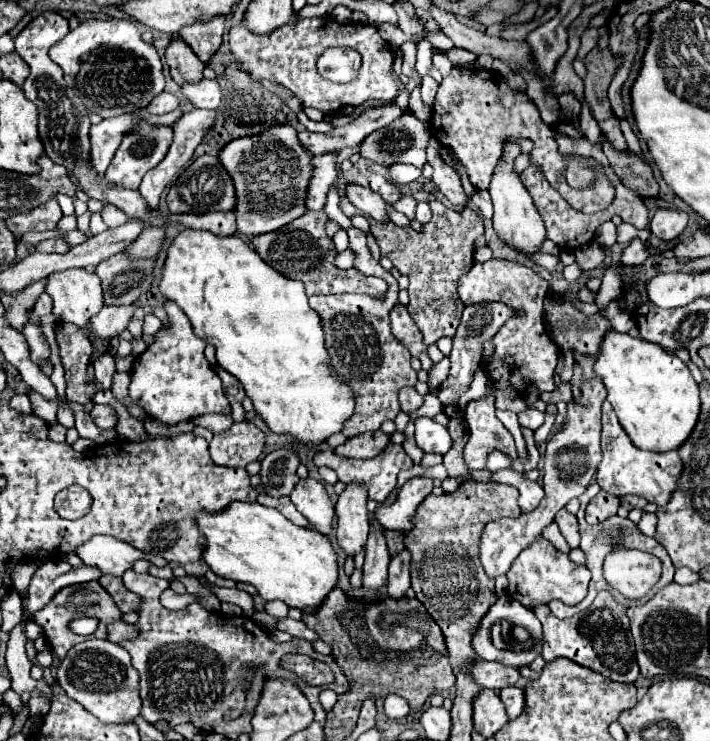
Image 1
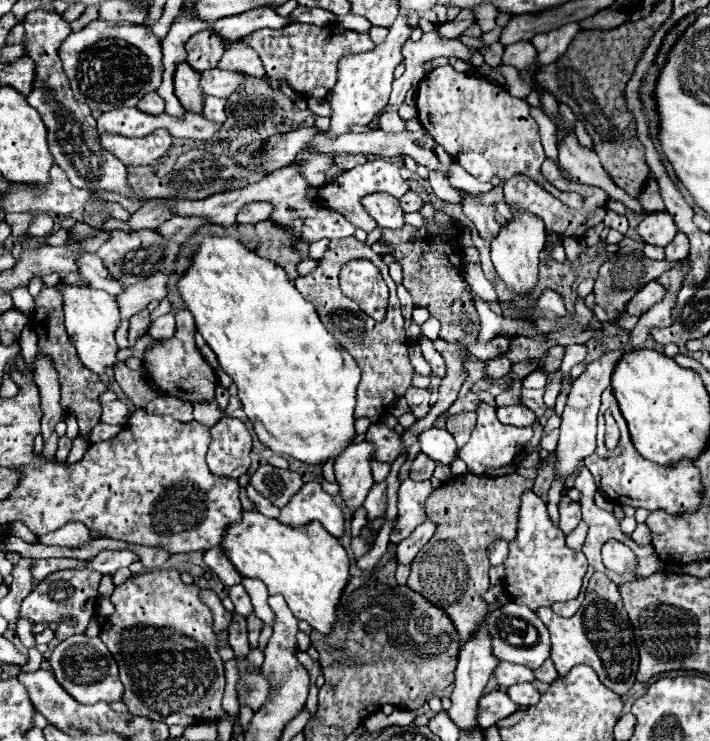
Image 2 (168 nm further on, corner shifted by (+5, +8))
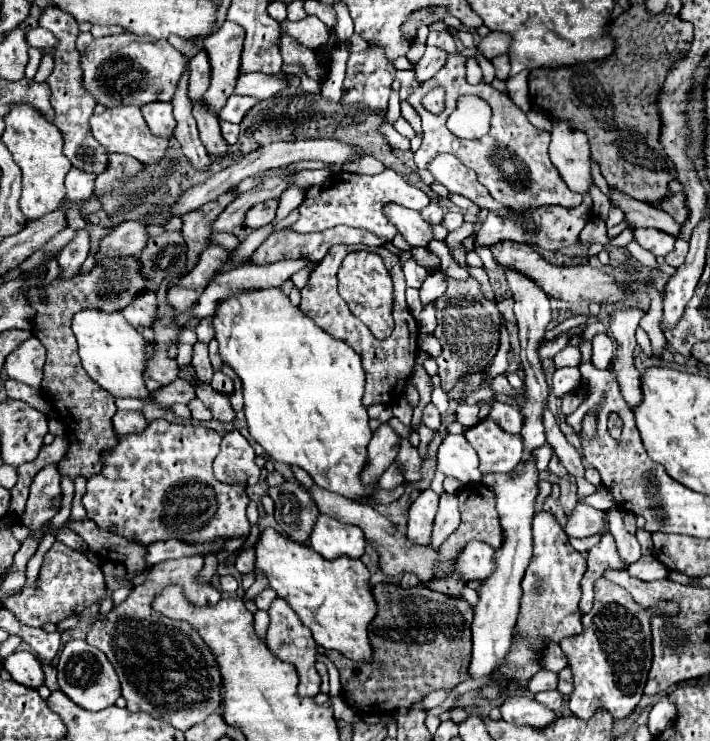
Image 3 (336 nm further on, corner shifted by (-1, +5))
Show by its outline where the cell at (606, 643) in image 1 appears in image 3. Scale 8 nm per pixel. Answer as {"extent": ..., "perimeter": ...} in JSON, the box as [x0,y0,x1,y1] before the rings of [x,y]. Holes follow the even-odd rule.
{"extent":[560,578,652,720],"perimeter":[[[598,578],[594,584],[596,602],[590,614],[582,616],[584,630],[576,636],[562,638],[560,648],[568,658],[574,676],[574,692],[568,706],[578,718],[592,718],[594,710],[604,706],[616,720],[626,718],[640,702],[646,676],[652,662],[650,642],[650,610],[640,608],[630,594],[618,584]]]}

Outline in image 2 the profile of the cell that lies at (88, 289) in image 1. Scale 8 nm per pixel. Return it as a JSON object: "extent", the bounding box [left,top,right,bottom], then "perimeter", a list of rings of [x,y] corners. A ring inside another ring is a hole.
{"extent":[60,285,120,375],"perimeter":[[[62,285],[60,291],[64,293],[66,333],[72,339],[82,365],[92,369],[96,375],[104,375],[106,367],[114,367],[118,363],[116,353],[120,347],[116,345],[114,333],[120,327],[120,311],[116,307],[116,301],[110,295],[106,295],[104,291],[92,289],[88,285],[82,285],[82,287]]]}

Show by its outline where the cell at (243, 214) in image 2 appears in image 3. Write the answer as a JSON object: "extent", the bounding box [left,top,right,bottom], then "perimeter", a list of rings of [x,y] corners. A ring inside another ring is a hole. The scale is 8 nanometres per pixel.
{"extent":[246,200,278,228],"perimeter":[[[268,200],[268,202],[262,202],[262,204],[252,206],[252,208],[246,212],[246,226],[250,226],[250,228],[260,228],[260,226],[264,226],[264,224],[270,224],[270,222],[274,220],[276,206],[278,206],[276,200]]]}

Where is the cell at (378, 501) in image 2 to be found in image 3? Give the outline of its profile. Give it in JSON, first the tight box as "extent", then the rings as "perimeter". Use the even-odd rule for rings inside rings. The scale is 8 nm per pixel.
{"extent":[378,464,404,492],"perimeter":[[[392,464],[392,466],[382,474],[382,478],[380,478],[380,482],[378,482],[378,488],[390,492],[390,490],[394,490],[396,486],[400,486],[402,482],[404,482],[402,474],[398,474],[398,468]]]}

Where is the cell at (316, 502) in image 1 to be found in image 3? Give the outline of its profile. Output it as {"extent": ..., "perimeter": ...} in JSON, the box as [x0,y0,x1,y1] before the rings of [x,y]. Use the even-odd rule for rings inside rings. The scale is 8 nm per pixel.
{"extent":[306,512,364,560],"perimeter":[[[318,512],[318,518],[306,544],[328,560],[342,554],[350,558],[360,558],[364,554],[362,530],[358,530],[358,526],[344,524],[338,518],[324,512]]]}

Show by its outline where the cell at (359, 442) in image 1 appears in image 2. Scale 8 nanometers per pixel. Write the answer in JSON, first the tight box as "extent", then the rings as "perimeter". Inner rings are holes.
{"extent":[366,423,404,465],"perimeter":[[[372,423],[366,433],[366,439],[376,445],[376,459],[378,461],[392,465],[404,453],[404,445],[400,441],[400,435],[394,429],[386,427],[384,423]]]}

